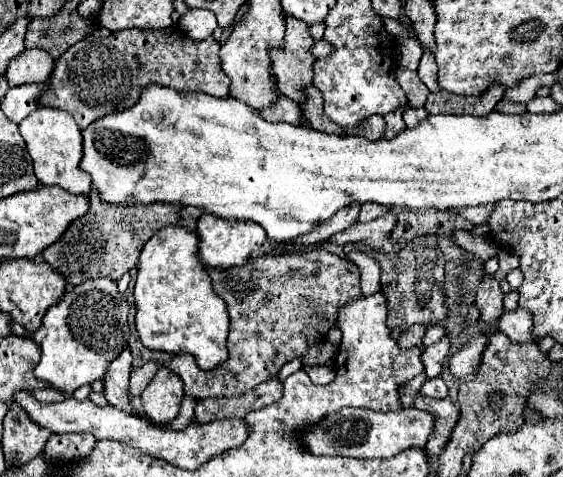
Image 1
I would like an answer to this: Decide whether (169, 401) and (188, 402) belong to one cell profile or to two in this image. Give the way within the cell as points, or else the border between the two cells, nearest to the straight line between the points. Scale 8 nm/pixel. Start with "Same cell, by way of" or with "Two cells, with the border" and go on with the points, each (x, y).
Two cells, with the border (160, 424), (166, 424), (167, 422), (173, 421), (177, 417), (182, 399), (185, 396)

